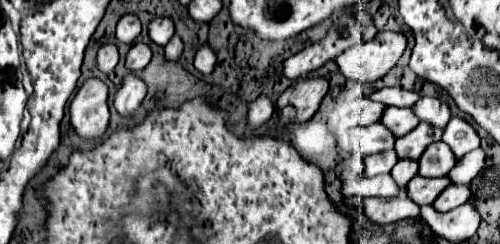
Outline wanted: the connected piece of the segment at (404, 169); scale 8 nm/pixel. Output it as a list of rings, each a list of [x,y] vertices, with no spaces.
[[[402,159],[402,161],[398,161],[398,163],[394,165],[394,169],[390,171],[390,175],[392,175],[392,179],[398,183],[398,187],[402,189],[402,187],[406,187],[406,183],[416,175],[416,169],[418,169],[416,161]]]

